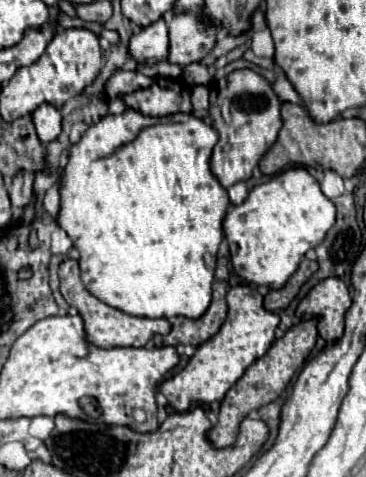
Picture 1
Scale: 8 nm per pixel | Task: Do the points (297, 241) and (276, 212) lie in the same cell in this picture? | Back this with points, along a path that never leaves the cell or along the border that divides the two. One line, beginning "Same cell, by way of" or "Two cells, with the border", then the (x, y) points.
Same cell, by way of (264, 213)

